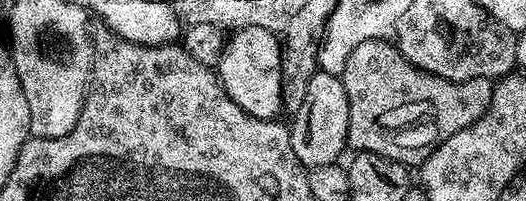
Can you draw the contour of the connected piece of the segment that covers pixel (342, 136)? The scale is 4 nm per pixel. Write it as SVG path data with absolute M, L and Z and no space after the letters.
M324 71L313 76L311 83L307 83L307 99L303 99L303 107L299 107L292 121L289 138L301 164L306 167L334 164L349 144L349 100L340 76Z

